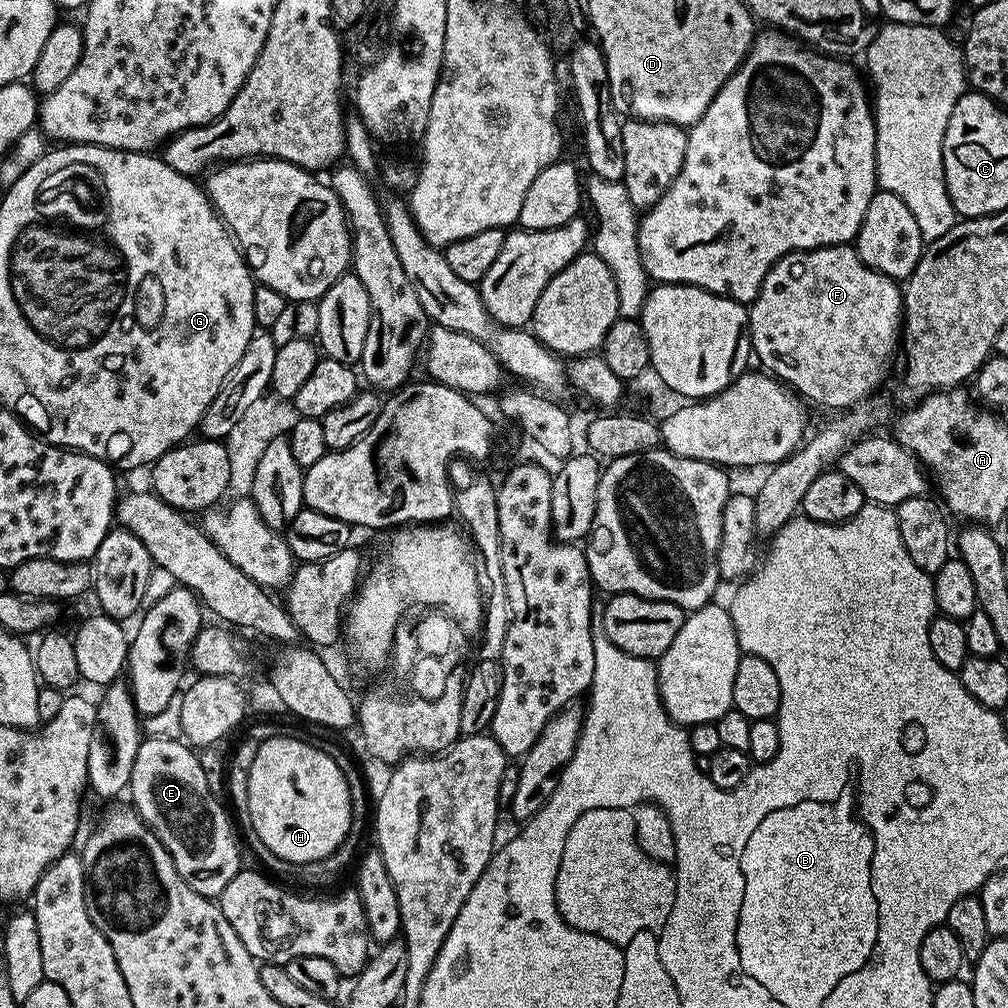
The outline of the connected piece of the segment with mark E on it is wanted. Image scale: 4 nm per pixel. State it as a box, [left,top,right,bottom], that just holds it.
[130,739,242,898]

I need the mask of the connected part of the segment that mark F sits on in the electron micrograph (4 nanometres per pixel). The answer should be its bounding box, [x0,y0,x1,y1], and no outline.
[748,244,904,410]

